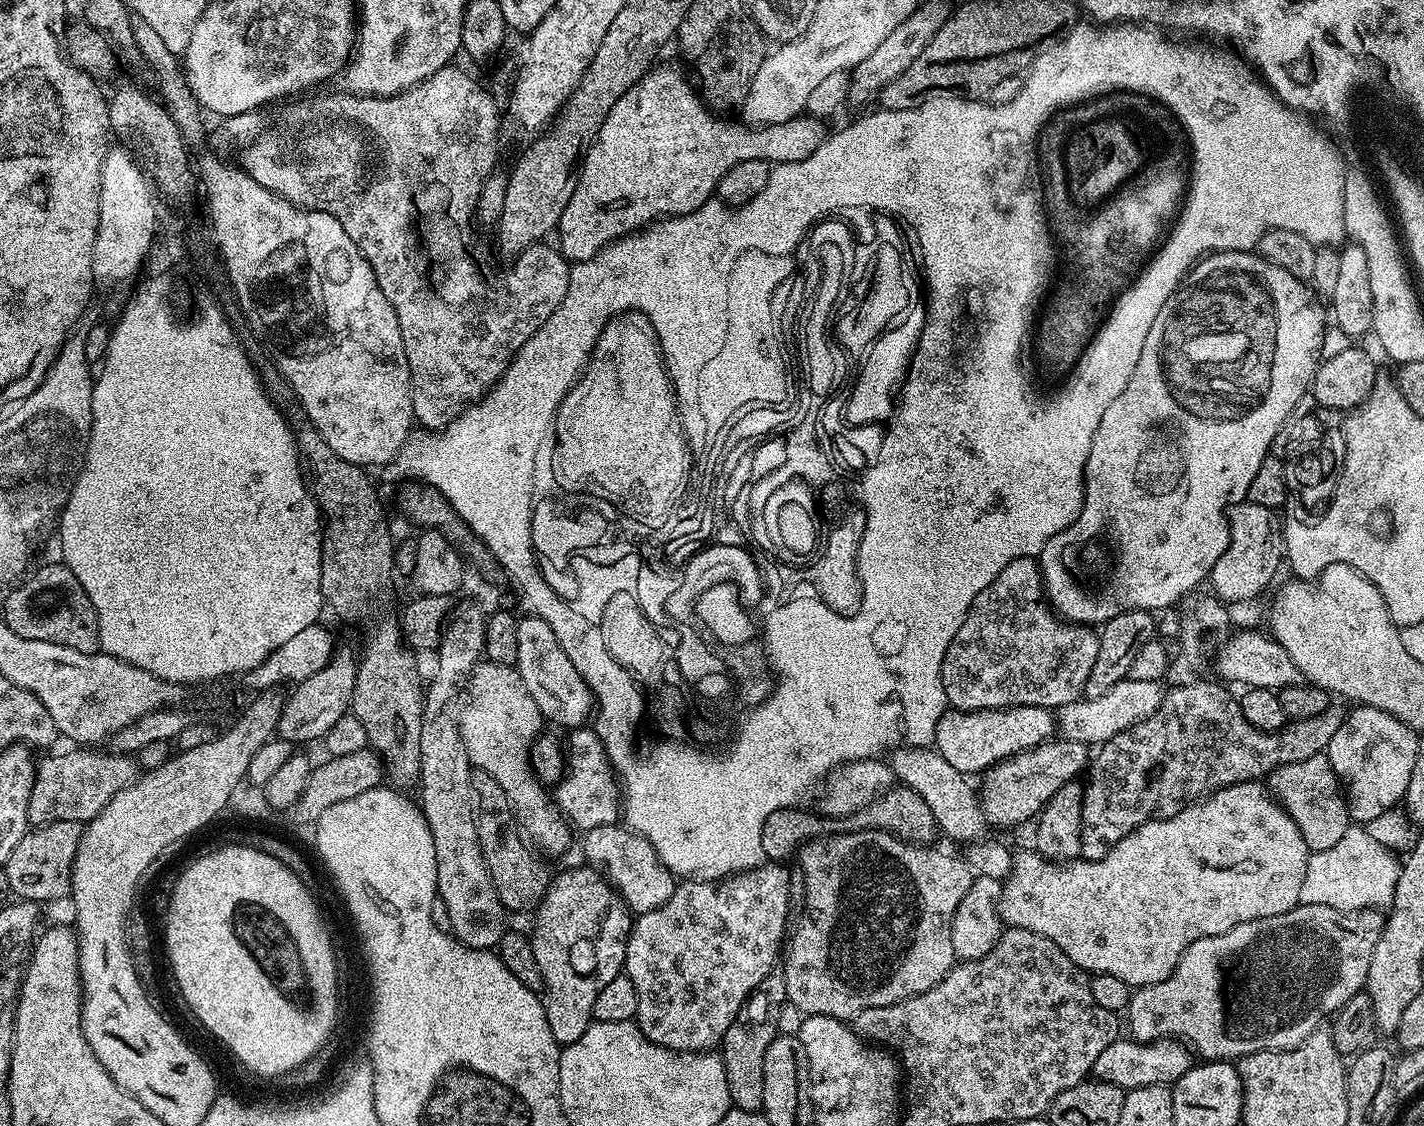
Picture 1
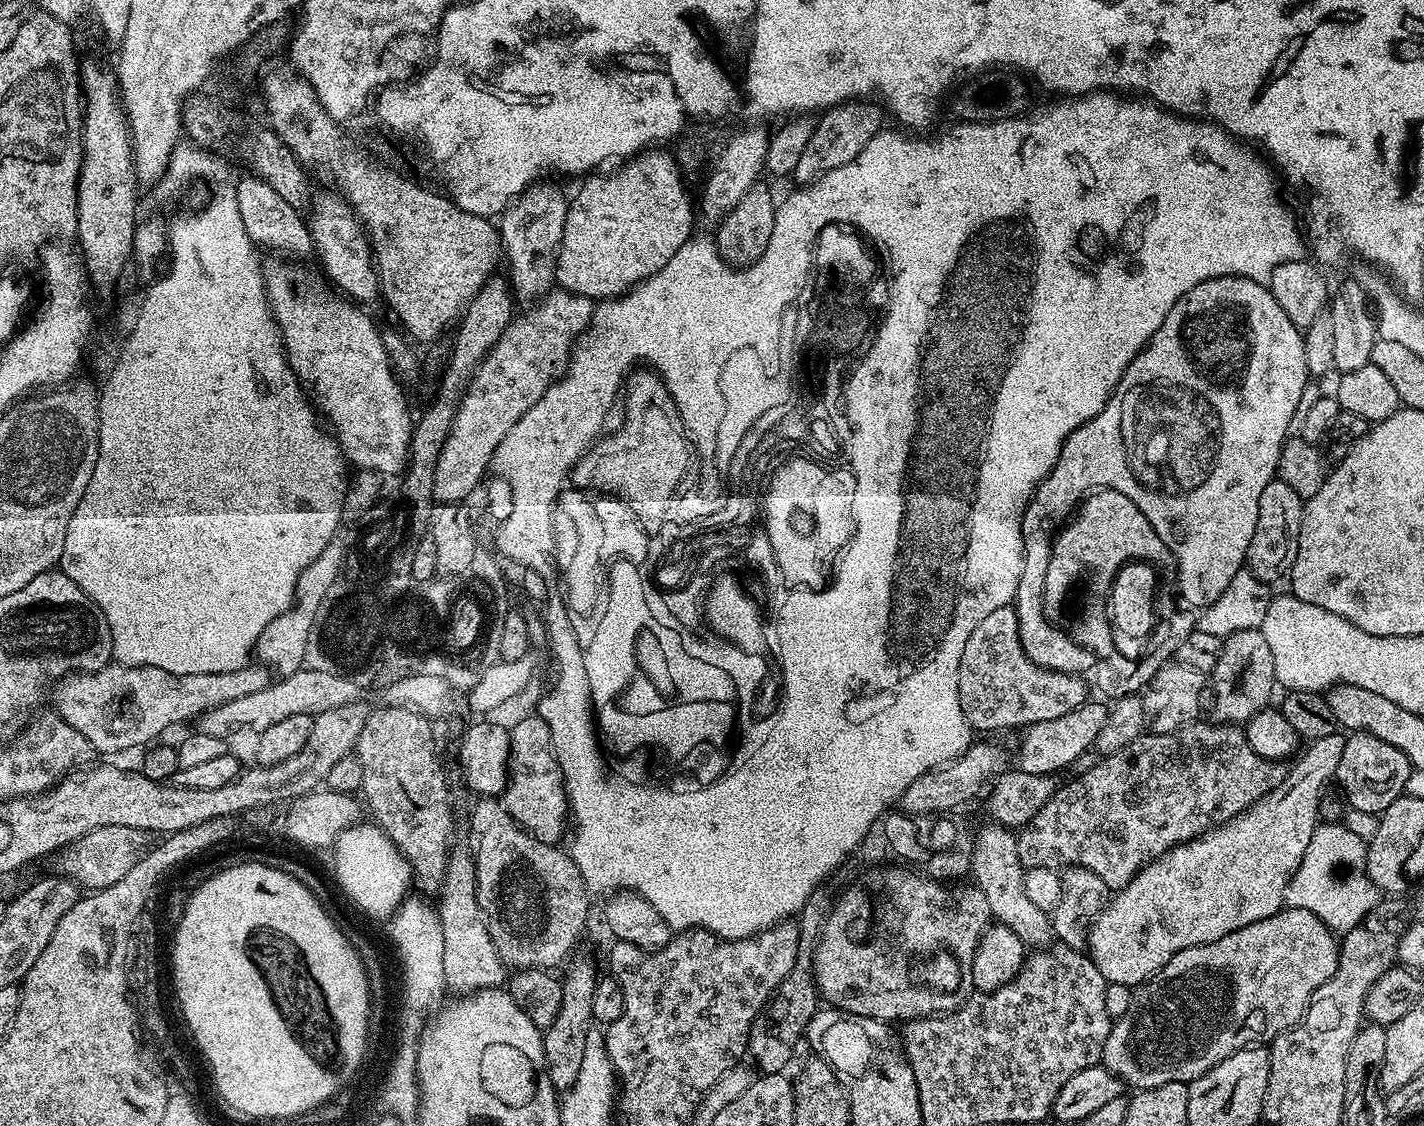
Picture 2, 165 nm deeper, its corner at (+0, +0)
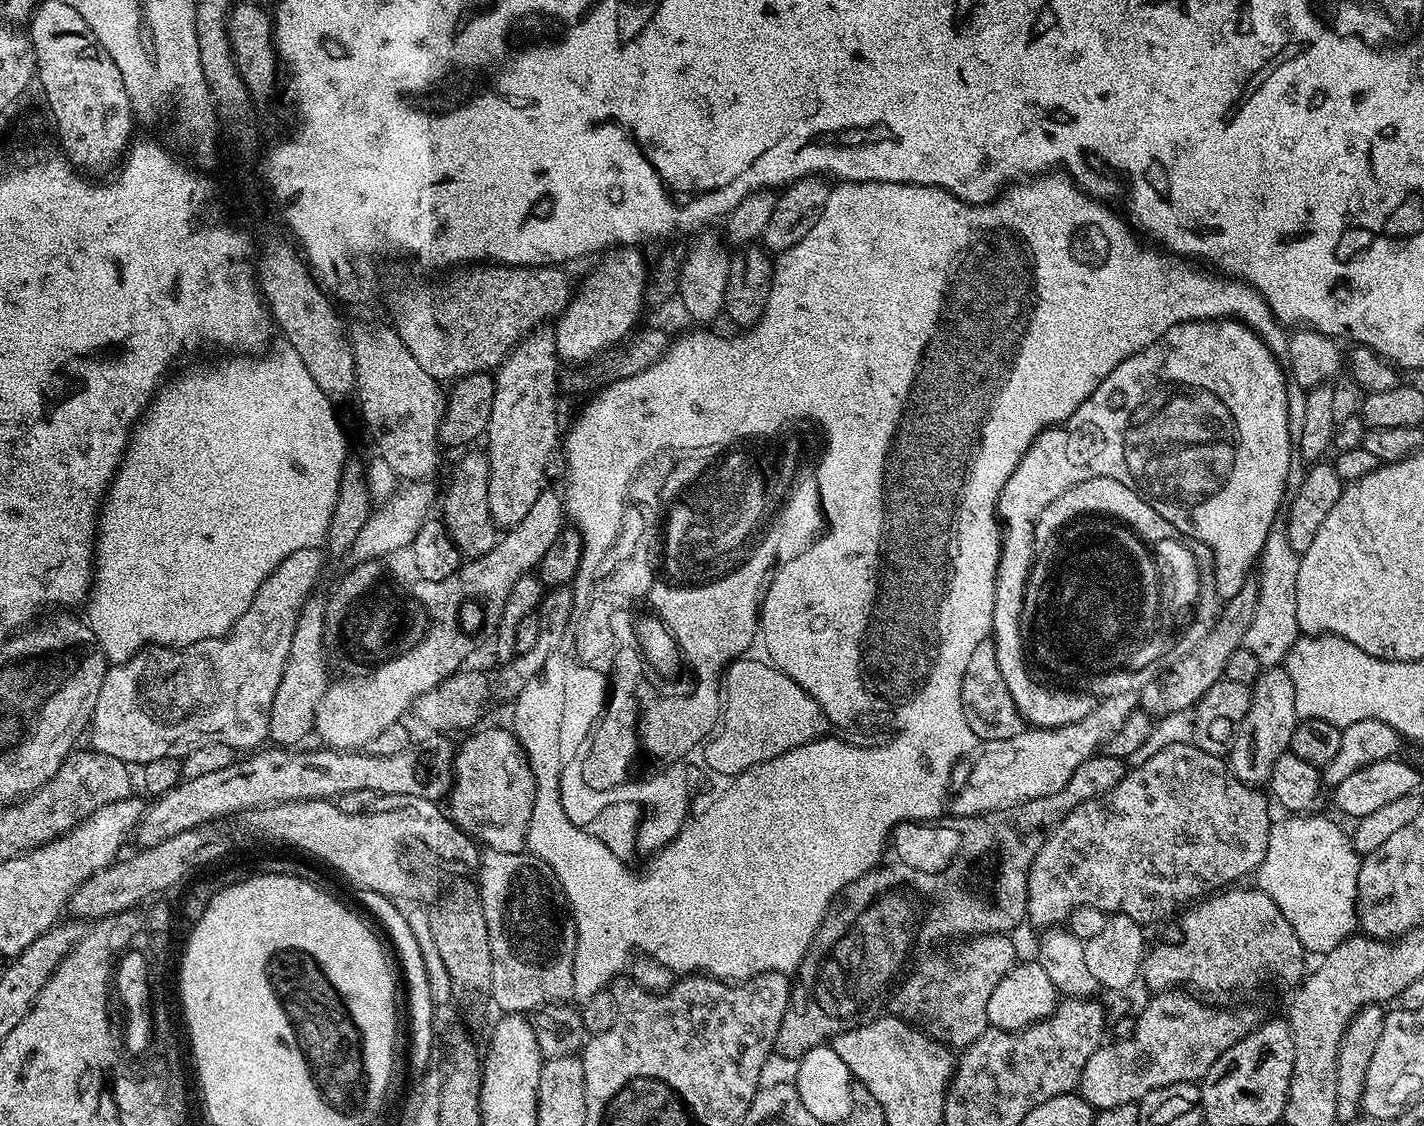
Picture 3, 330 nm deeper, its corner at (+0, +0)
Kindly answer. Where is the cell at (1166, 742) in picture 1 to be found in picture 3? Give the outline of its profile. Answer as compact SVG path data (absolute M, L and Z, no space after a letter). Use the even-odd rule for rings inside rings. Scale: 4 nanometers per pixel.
M1199 743L1171 744L1151 753L1142 763L1129 767L1111 790L1095 796L1092 800L1082 802L1082 806L1074 806L1074 810L1070 810L1070 814L1062 817L1059 824L1045 835L1044 845L1038 850L1028 871L1027 919L1033 920L1036 924L1044 924L1040 926L1060 926L1067 921L1071 909L1085 904L1094 906L1105 914L1129 916L1137 920L1140 925L1149 926L1148 924L1154 923L1155 920L1162 919L1175 904L1180 904L1183 900L1195 901L1213 890L1220 890L1243 881L1240 880L1243 876L1251 877L1266 858L1268 835L1274 823L1273 817L1268 817L1269 797L1265 793L1264 797L1260 792L1262 791L1259 787L1243 784L1239 778L1232 775L1221 757L1202 750Z

